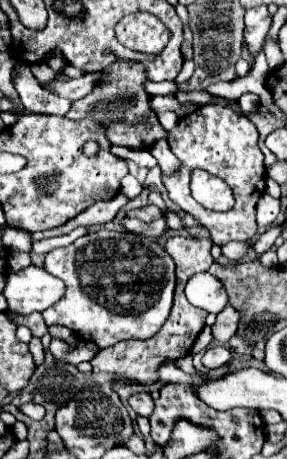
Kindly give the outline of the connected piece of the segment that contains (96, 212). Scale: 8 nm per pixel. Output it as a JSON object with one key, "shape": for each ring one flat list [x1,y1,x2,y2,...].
{"shape":[[118,193,114,199,110,201,98,201,92,207,88,207,84,213,80,213,76,219,68,221,62,227,50,229,50,231,40,231,40,233,32,233,32,243,34,241,42,241,42,239,50,239,50,237,58,237,58,235,66,235,76,227,94,227,94,225,104,225,108,221,112,221,116,217,116,213,128,203,130,199,124,193]]}

